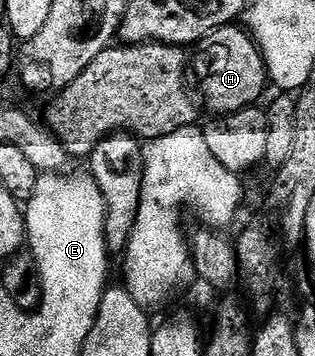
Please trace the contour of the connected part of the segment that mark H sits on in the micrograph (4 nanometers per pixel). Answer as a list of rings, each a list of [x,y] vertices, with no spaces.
[[[229,24],[227,26],[219,26],[217,30],[212,30],[200,41],[198,44],[198,50],[201,50],[204,53],[204,79],[200,82],[200,94],[199,97],[202,99],[204,97],[204,102],[209,106],[213,111],[211,112],[216,116],[223,116],[225,114],[233,114],[234,112],[238,112],[239,110],[244,110],[247,106],[257,105],[261,100],[260,97],[264,94],[264,89],[269,89],[270,83],[268,81],[268,69],[266,68],[266,64],[264,63],[264,57],[262,56],[262,52],[256,46],[255,40],[252,38],[251,34],[248,33],[247,29],[243,25],[240,24]]]

